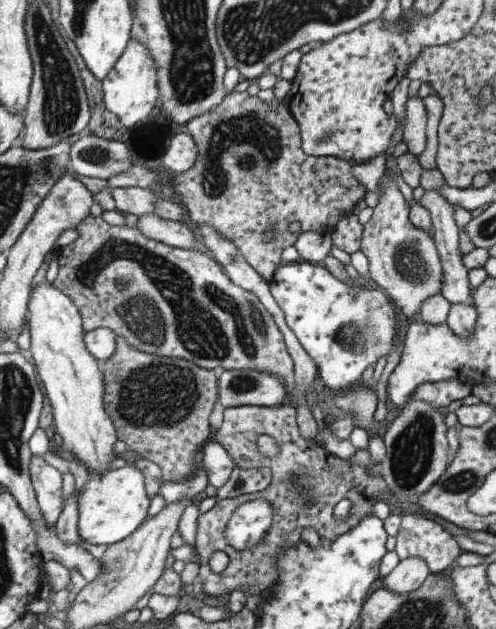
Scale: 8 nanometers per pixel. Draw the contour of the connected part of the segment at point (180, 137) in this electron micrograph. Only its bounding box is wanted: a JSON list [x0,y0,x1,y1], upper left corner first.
[162,133,199,174]

